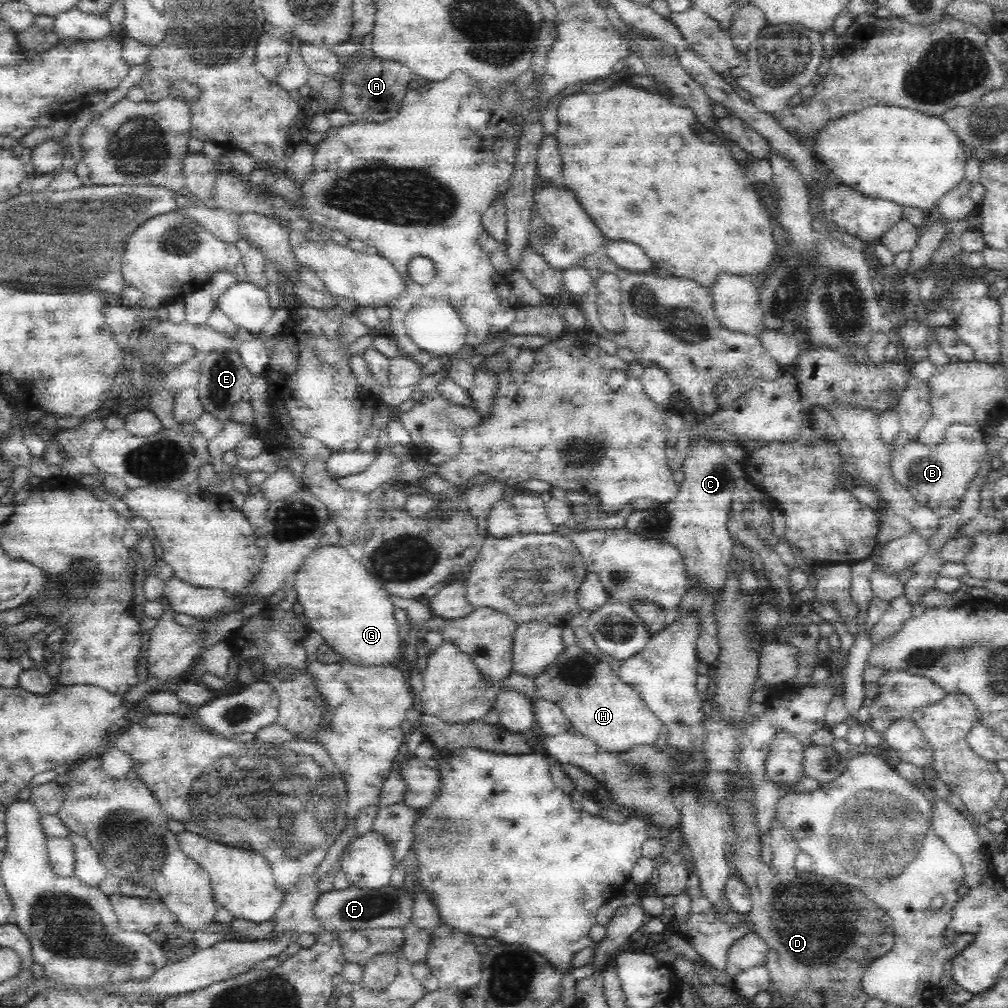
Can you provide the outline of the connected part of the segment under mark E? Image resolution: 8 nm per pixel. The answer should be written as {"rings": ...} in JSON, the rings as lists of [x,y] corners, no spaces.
{"rings":[[[236,348],[212,350],[212,352],[204,353],[200,364],[200,376],[196,386],[200,402],[206,412],[213,414],[220,422],[226,423],[230,421],[232,404],[247,398],[247,390],[250,382],[252,382],[252,375],[242,363],[240,353]]]}

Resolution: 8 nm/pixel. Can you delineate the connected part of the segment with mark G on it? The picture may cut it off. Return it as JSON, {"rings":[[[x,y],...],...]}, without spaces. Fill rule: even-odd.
{"rings":[[[335,545],[324,546],[324,548],[316,548],[306,557],[306,560],[303,562],[301,568],[302,570],[300,570],[296,576],[293,589],[297,591],[298,600],[303,605],[304,616],[308,618],[311,630],[316,631],[322,637],[323,642],[326,642],[327,646],[329,646],[332,651],[341,656],[340,660],[346,661],[346,663],[350,663],[356,667],[392,667],[394,662],[405,659],[403,656],[405,647],[403,640],[400,638],[399,624],[394,618],[396,608],[394,607],[394,604],[392,604],[392,601],[390,601],[391,595],[388,594],[387,590],[382,588],[381,584],[378,583],[372,575],[370,575],[364,566],[362,566],[361,561],[354,559],[346,546]]]}

